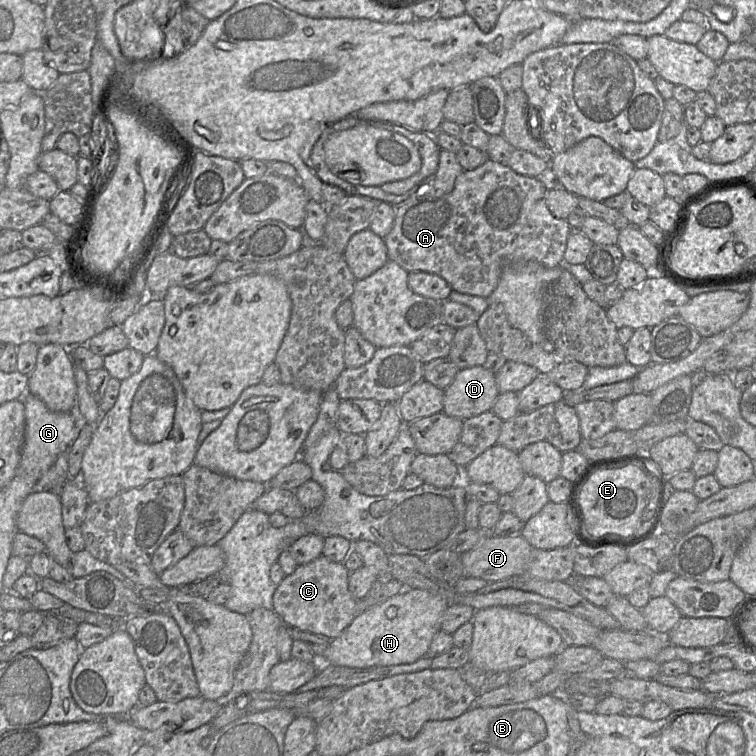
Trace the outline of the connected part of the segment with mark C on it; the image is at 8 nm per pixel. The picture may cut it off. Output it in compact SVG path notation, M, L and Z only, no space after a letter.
M321 555L313 561L298 565L296 570L284 577L273 594L273 610L288 627L311 632L333 640L340 636L358 614L358 600L349 590L350 571L344 563L333 562Z

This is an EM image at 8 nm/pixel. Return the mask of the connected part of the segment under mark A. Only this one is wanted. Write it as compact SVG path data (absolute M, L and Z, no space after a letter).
M487 159L481 166L462 171L450 193L431 189L395 206L395 218L384 242L388 258L408 272L422 271L444 278L452 290L488 298L496 289L505 266L537 262L552 268L565 265L564 253L572 231L566 219L555 217L545 201L546 187L536 178L514 172L507 165Z

